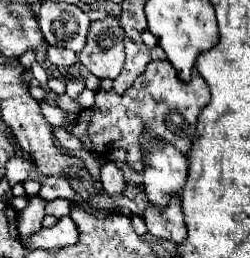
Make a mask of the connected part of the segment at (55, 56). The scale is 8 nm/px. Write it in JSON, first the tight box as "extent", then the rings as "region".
{"extent":[47,46,77,68],"region":[[[49,46],[47,58],[57,68],[71,68],[71,66],[77,64],[77,54],[67,50],[67,48],[53,48],[53,46]]]}

